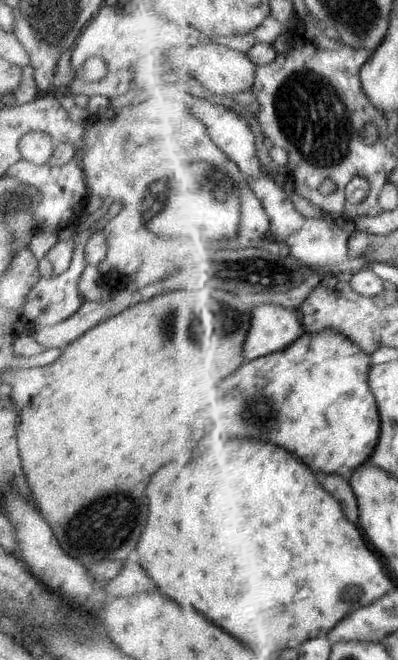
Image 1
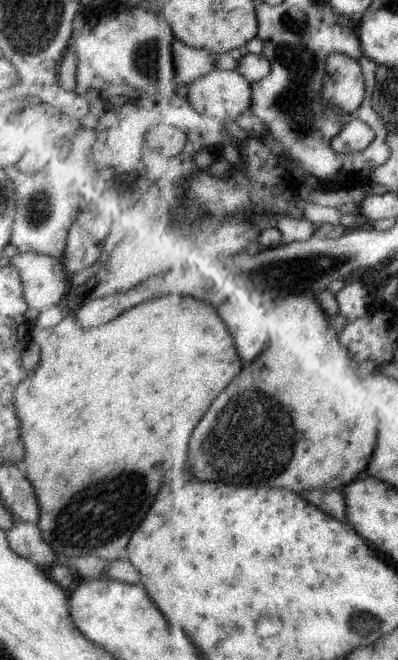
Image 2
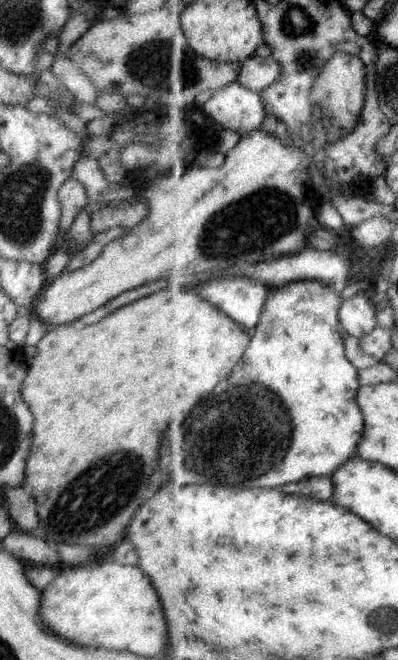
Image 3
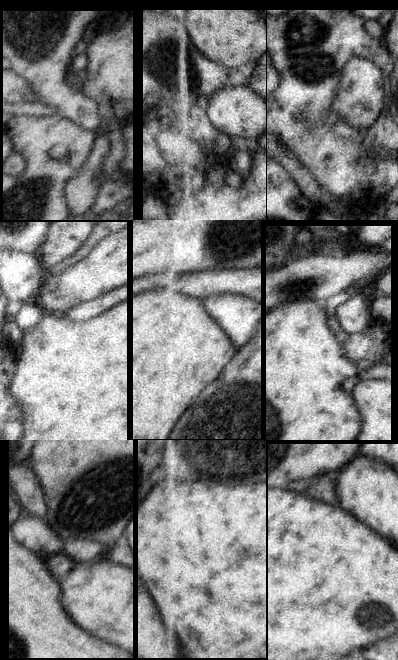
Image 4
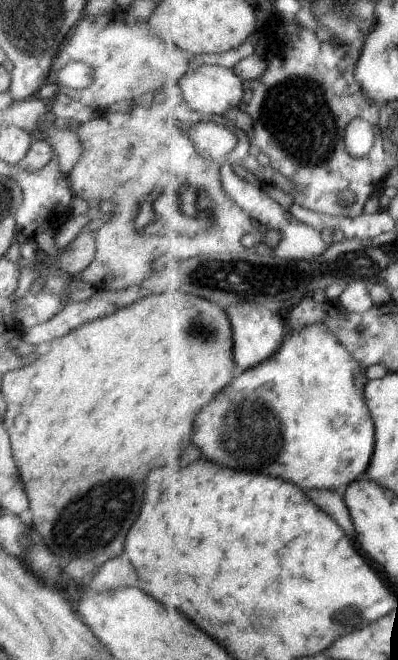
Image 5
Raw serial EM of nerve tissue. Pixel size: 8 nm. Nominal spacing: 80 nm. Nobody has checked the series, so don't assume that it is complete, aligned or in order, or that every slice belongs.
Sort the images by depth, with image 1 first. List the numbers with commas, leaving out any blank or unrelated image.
1, 5, 2, 4, 3

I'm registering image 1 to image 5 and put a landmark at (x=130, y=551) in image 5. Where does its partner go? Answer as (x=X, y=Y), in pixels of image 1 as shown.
(x=143, y=552)

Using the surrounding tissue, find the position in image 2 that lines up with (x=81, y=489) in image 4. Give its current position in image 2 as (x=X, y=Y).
(x=79, y=501)

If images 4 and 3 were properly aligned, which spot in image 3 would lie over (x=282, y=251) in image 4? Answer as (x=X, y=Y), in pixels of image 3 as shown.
(x=290, y=235)

